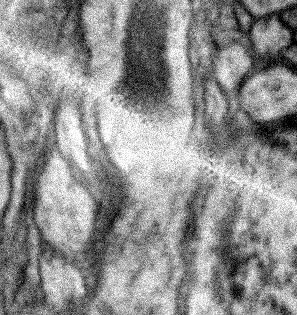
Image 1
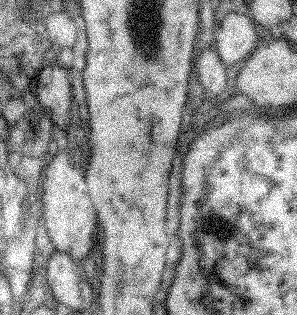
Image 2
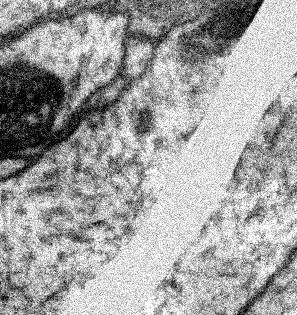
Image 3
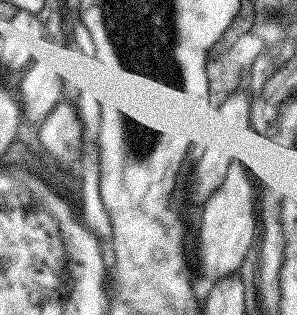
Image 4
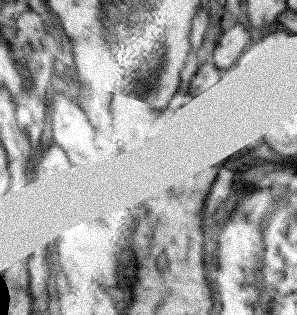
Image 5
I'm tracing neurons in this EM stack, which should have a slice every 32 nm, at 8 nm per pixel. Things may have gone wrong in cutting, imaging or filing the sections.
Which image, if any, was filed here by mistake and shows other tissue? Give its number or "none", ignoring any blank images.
3

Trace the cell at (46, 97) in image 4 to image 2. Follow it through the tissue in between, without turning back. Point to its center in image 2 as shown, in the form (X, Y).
(236, 36)

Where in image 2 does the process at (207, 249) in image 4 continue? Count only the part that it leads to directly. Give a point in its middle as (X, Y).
(69, 208)

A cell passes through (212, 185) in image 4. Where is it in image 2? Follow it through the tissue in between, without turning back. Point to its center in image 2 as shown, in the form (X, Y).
(56, 91)

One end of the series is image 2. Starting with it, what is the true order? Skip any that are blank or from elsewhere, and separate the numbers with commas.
2, 1, 5, 4

